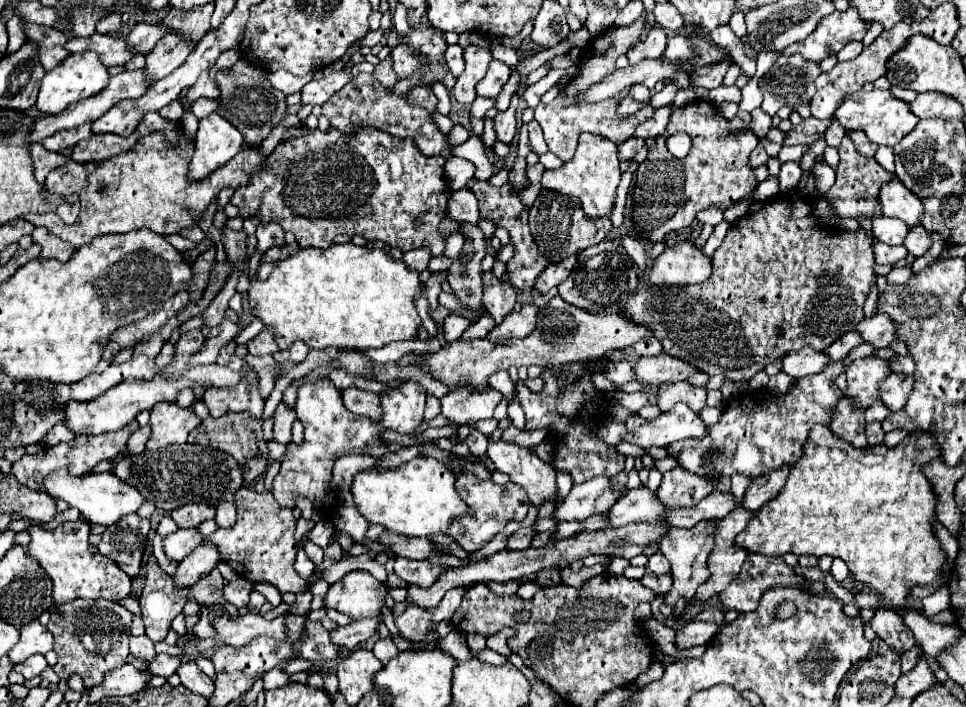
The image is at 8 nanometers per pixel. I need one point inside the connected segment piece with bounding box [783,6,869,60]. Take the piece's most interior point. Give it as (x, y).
(834, 31)

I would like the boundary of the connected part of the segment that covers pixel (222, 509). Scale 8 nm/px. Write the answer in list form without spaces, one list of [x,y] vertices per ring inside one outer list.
[[[219,502],[217,504],[217,516],[215,516],[215,522],[221,526],[221,528],[229,528],[231,524],[235,524],[237,520],[237,508],[233,502]]]

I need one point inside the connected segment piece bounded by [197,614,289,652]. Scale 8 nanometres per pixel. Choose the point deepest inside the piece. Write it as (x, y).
(237, 632)

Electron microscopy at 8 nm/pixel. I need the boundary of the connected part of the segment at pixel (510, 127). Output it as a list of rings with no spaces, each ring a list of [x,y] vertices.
[[[515,94],[511,98],[511,104],[505,112],[499,112],[495,116],[495,130],[497,130],[497,140],[505,142],[505,144],[511,144],[513,136],[515,136],[515,110],[519,106],[519,96]]]

